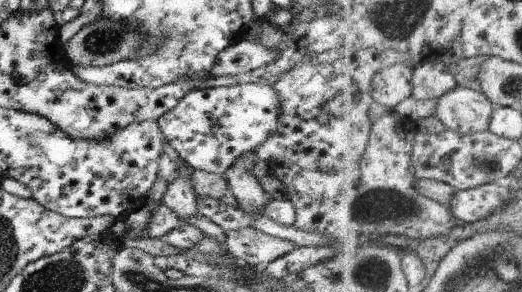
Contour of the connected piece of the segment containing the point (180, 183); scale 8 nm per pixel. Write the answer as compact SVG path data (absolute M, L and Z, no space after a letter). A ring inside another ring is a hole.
M178 159L181 166L175 168L177 175L168 185L162 194L160 204L170 208L181 220L186 222L196 212L196 196L190 181L193 170L183 160Z

